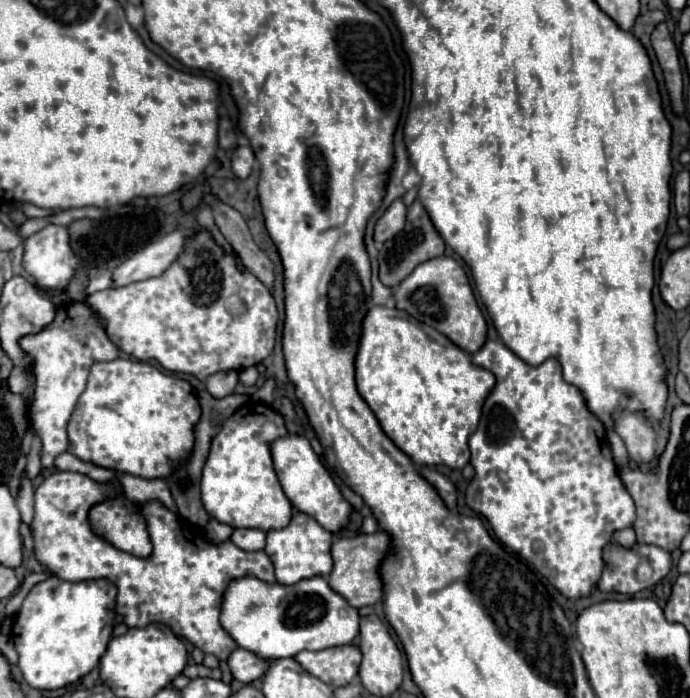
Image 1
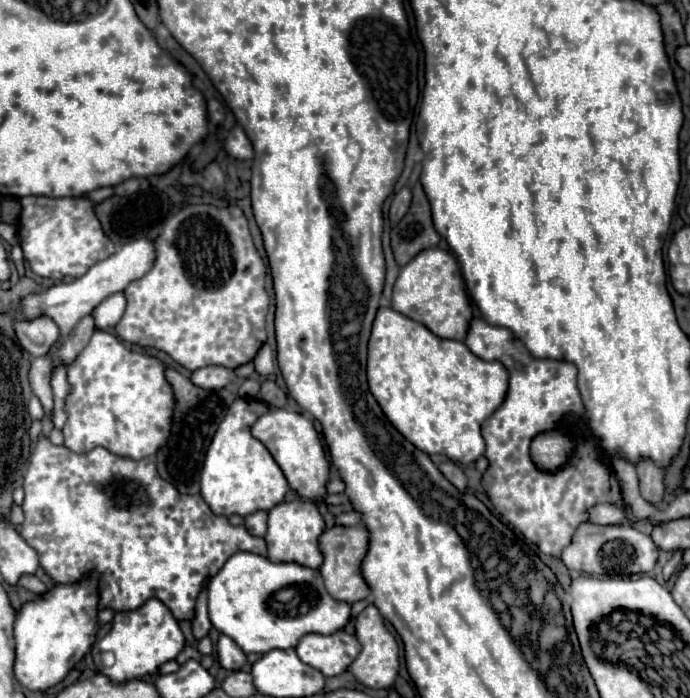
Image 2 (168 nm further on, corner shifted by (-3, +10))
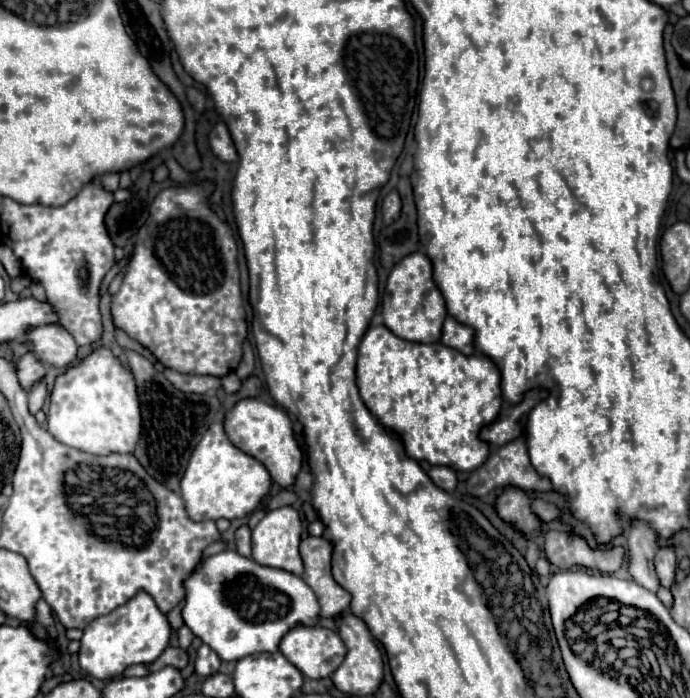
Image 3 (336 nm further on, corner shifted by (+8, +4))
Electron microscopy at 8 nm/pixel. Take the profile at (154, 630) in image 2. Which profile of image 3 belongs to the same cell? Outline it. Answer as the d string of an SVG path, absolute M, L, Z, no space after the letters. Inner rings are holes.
M139 590L123 606L95 618L91 624L85 626L81 636L79 664L87 674L99 680L109 680L121 676L123 670L131 664L151 664L153 660L157 660L167 648L169 636L171 626L167 622L167 616L157 608L155 600L147 592Z

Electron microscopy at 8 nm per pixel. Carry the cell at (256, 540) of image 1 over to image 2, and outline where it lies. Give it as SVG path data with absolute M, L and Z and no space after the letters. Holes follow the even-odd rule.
M254 512L244 518L244 526L252 536L264 536L266 532L266 514L264 512Z

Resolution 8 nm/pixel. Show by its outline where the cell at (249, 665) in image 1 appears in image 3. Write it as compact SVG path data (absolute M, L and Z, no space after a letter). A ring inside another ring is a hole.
M201 646L199 652L197 652L197 658L195 658L195 672L199 676L209 676L209 674L215 674L221 666L221 660L219 656L209 648L209 646Z

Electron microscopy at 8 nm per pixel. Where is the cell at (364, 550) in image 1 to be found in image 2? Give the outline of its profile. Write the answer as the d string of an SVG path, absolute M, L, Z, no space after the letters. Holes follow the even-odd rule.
M334 526L320 536L320 548L324 554L320 572L324 576L324 584L332 594L332 598L352 604L370 596L370 588L360 570L362 560L368 552L368 540L370 540L370 534L364 526Z

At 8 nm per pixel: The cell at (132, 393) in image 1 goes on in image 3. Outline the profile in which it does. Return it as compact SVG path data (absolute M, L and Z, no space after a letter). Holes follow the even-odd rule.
M95 348L81 364L57 376L51 392L47 428L61 444L89 454L133 452L137 434L141 434L141 412L133 374L119 364L111 350Z

